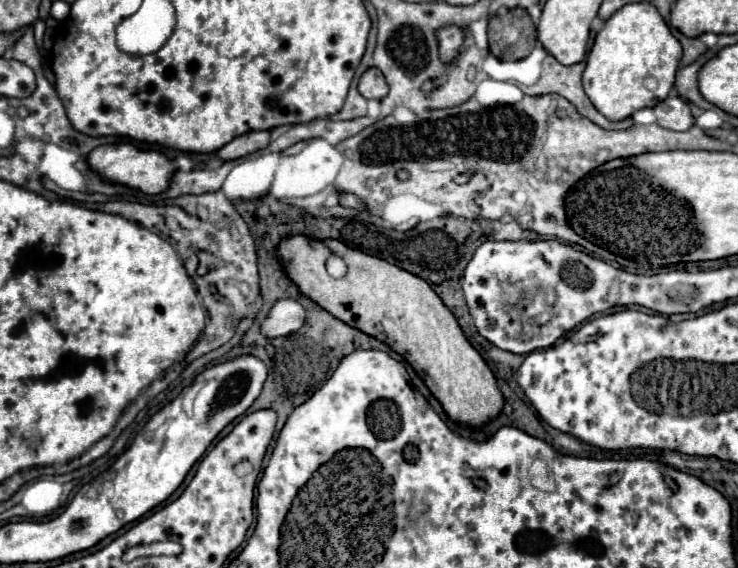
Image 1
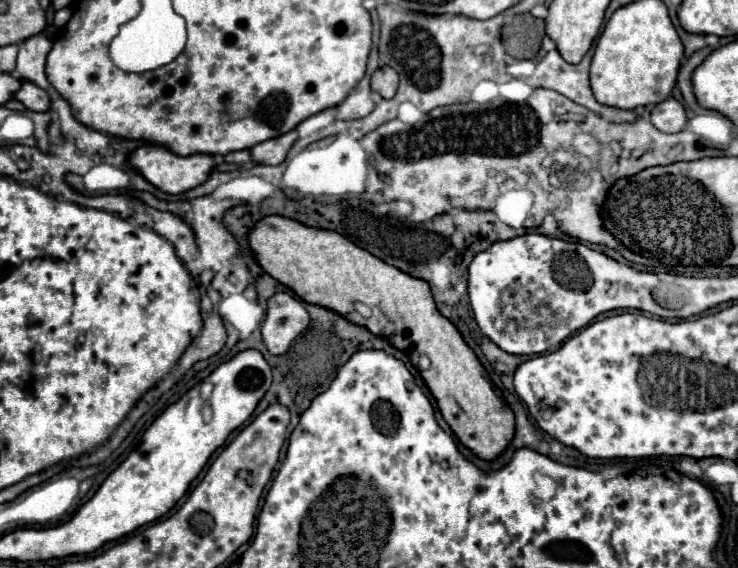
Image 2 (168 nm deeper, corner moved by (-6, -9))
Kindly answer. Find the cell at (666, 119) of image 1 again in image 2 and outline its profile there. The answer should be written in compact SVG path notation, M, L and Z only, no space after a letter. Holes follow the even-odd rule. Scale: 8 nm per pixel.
M668 98L656 106L652 106L652 112L650 112L650 120L652 124L660 130L660 132L680 132L684 130L686 126L686 112L684 112L684 106L674 100L674 98Z

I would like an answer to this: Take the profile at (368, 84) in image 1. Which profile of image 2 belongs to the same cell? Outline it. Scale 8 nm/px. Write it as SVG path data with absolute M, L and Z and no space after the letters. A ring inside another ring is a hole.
M382 66L372 74L372 90L376 90L382 98L392 98L398 88L398 72L392 66Z

